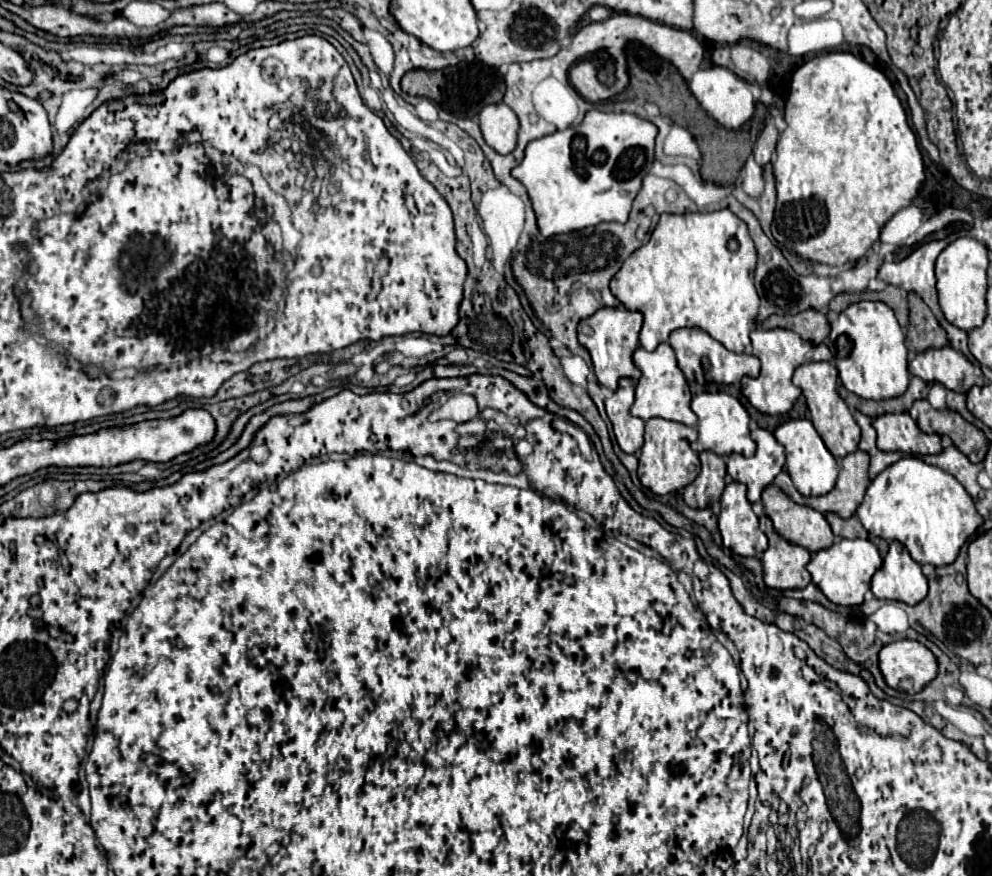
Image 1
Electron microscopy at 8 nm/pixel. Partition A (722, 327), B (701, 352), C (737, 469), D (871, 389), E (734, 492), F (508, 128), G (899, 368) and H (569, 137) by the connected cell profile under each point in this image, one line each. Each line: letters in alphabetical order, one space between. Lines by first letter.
A
B
C
D G
E
F
H

